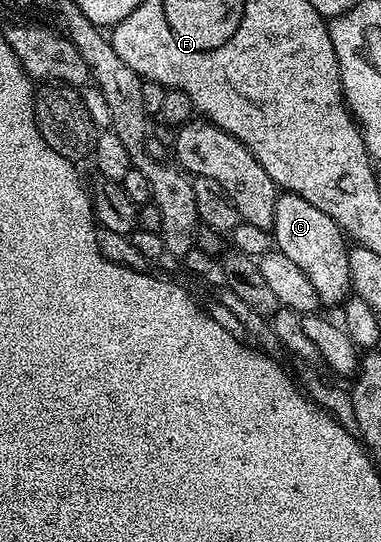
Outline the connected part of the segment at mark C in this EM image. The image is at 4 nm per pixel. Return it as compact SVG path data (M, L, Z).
M290 193L280 194L275 206L275 226L273 228L274 246L289 261L294 261L313 281L313 289L319 294L320 304L342 304L351 291L351 274L349 273L349 250L345 232L336 225L329 213L321 213L317 205L309 205L305 197Z

